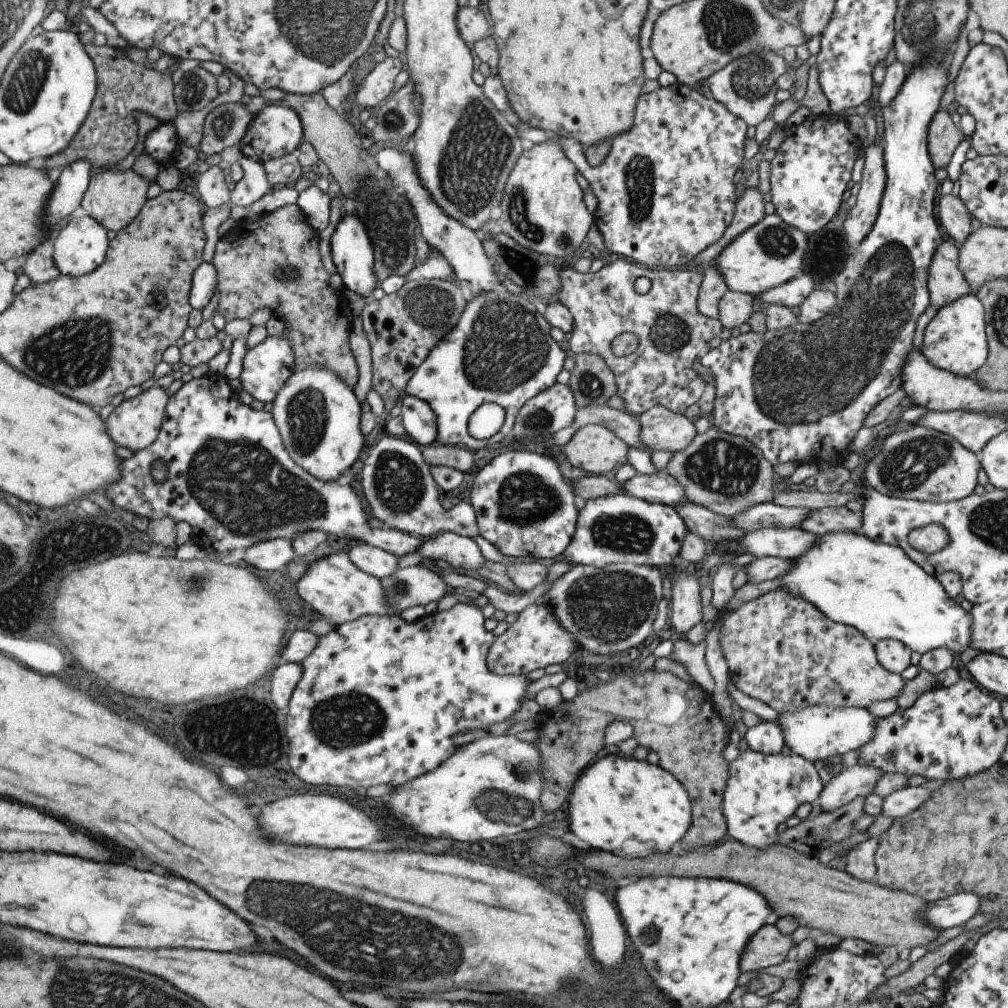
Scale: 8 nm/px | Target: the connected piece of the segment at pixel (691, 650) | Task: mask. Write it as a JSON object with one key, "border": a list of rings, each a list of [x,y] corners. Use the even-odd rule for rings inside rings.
{"border":[[[701,622],[697,628],[700,639],[696,642],[673,638],[672,651],[668,656],[671,662],[681,664],[685,668],[685,672],[691,676],[693,683],[710,694],[713,688],[713,678],[709,675],[707,665],[705,665],[704,651],[706,648],[705,636],[712,626],[712,622]]]}

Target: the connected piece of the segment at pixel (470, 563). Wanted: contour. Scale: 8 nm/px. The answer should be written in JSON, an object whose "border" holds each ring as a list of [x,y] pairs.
{"border":[[[441,531],[425,540],[417,552],[401,556],[395,566],[404,568],[418,565],[423,559],[427,563],[442,560],[442,562],[450,564],[451,567],[472,570],[475,574],[475,569],[481,566],[484,558],[473,539],[451,531]]]}

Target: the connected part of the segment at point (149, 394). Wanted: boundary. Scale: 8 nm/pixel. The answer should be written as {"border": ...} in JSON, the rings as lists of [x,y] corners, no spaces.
{"border":[[[156,386],[146,391],[141,391],[138,395],[130,399],[123,399],[123,401],[108,414],[106,419],[103,420],[105,421],[105,432],[114,442],[114,446],[123,446],[123,448],[128,448],[131,452],[148,447],[157,436],[167,399],[168,396],[165,390],[157,388]]]}

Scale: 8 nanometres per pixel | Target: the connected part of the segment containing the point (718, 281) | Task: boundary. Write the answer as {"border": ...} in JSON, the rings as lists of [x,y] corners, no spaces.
{"border":[[[710,262],[702,270],[702,281],[696,298],[696,309],[703,316],[717,319],[719,317],[718,302],[721,296],[727,292],[727,289],[722,276]]]}

